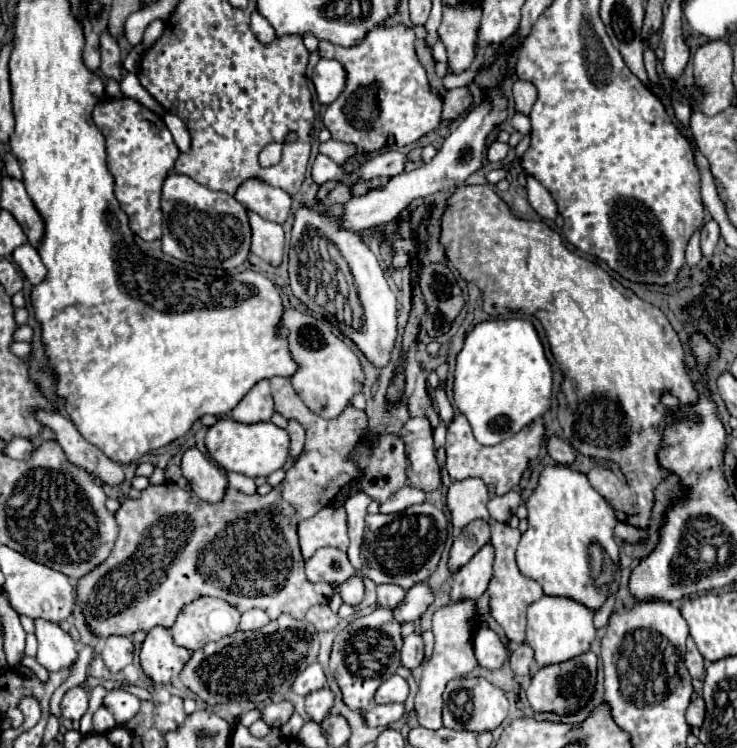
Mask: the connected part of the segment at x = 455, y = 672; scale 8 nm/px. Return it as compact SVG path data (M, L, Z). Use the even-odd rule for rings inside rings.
M472 600L446 604L444 608L440 608L434 614L434 624L432 624L432 632L436 638L434 654L428 660L428 664L424 664L420 688L414 698L414 712L416 712L418 724L422 728L436 730L442 726L442 706L444 706L442 694L446 690L446 684L454 678L466 676L468 672L472 672L476 668L472 640L474 640L474 632L478 630L478 626L474 626L474 624L476 624L476 604Z

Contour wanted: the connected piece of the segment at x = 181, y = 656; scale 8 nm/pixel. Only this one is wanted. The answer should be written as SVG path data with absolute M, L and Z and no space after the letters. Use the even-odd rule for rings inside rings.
M154 628L148 632L146 640L142 642L142 648L140 648L140 664L142 664L142 670L144 674L156 682L156 684L168 684L172 680L172 676L178 676L180 670L184 668L184 664L188 662L192 652L188 652L186 648L180 648L174 644L172 636L170 636L170 630L168 628Z

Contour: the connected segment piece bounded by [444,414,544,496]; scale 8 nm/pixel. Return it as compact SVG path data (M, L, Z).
M458 414L450 422L448 434L446 434L446 444L444 444L446 470L454 482L464 480L468 476L476 476L476 478L484 480L484 484L488 486L488 490L492 494L502 496L502 494L508 494L514 486L518 486L522 472L528 468L528 462L540 454L542 440L544 440L544 424L540 420L536 420L536 422L528 424L524 430L520 430L516 436L512 436L496 446L482 446L472 436L472 428L470 428L466 416Z

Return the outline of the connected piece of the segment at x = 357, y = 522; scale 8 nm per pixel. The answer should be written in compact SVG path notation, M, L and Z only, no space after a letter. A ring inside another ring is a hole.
M356 492L354 496L350 496L344 502L344 510L348 516L348 536L350 536L348 558L350 558L350 562L358 574L362 572L360 544L362 544L362 536L364 536L364 516L366 516L366 508L370 502L372 502L372 498L366 496L364 492Z

